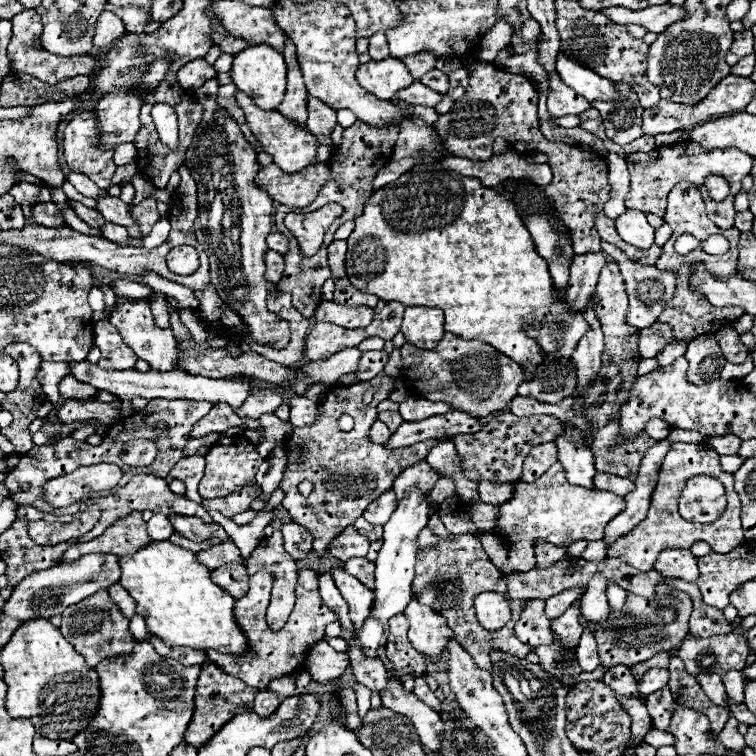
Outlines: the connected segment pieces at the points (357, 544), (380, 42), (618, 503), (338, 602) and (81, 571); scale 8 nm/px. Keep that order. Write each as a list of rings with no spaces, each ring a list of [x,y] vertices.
[[[349,525],[333,540],[333,544],[329,544],[327,554],[345,562],[353,556],[365,556],[367,548],[369,548],[369,540],[365,536],[361,536],[353,525]]]
[[[377,32],[373,38],[369,38],[371,44],[369,44],[369,54],[371,58],[375,60],[383,60],[389,56],[389,46],[387,46],[387,38],[383,32]]]
[[[555,462],[541,480],[531,484],[517,482],[513,500],[501,506],[501,518],[497,534],[511,542],[509,560],[502,568],[502,573],[525,572],[535,564],[533,544],[535,540],[547,540],[555,546],[569,546],[575,540],[601,540],[603,530],[611,518],[625,510],[625,500],[603,490],[589,490],[581,486],[571,486],[565,478],[565,470]]]
[[[329,572],[321,574],[319,576],[319,590],[321,590],[321,598],[323,602],[333,608],[333,612],[339,616],[339,622],[345,630],[353,632],[353,622],[349,620],[349,612],[347,612],[347,604],[345,604],[345,598],[341,596],[341,592],[337,590],[335,582],[333,582],[333,576]]]
[[[87,554],[73,564],[57,564],[49,570],[35,572],[25,580],[21,580],[13,590],[9,602],[5,604],[5,614],[15,616],[21,622],[33,620],[37,616],[49,620],[53,614],[61,614],[67,606],[77,604],[83,598],[89,598],[97,590],[109,588],[117,580],[119,580],[119,562],[113,554]]]

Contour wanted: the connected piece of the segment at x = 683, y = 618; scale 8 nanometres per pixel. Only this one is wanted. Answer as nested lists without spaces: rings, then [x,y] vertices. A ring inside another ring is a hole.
[[[657,584],[655,590],[657,590],[657,594],[651,600],[647,600],[643,596],[627,594],[623,608],[611,614],[607,626],[595,626],[595,624],[587,626],[589,630],[593,628],[593,636],[597,640],[597,652],[599,652],[599,660],[601,660],[603,668],[613,668],[617,664],[625,664],[627,668],[631,668],[643,660],[649,660],[657,652],[675,652],[681,646],[681,642],[689,634],[689,616],[693,610],[691,598],[679,590],[673,594],[665,594],[663,592],[663,590],[667,590],[665,584]],[[663,606],[677,610],[677,616],[671,624],[665,624],[657,616],[657,608],[663,608]]]

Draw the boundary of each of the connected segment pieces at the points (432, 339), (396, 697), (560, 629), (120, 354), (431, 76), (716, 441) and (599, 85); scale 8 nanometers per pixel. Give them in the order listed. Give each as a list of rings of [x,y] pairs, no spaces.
[[[407,308],[401,332],[417,348],[435,348],[443,338],[443,312],[437,308]]]
[[[385,628],[385,634],[379,642],[377,648],[377,656],[381,658],[381,662],[387,668],[387,688],[381,692],[381,700],[385,708],[391,708],[397,714],[407,716],[417,734],[419,734],[419,742],[425,750],[431,752],[441,752],[441,740],[443,740],[443,720],[437,712],[433,712],[425,702],[421,702],[413,692],[407,692],[403,688],[403,682],[395,676],[393,664],[387,660],[385,656],[385,644],[387,644],[387,634],[389,628]]]
[[[571,604],[559,618],[555,618],[551,622],[551,630],[555,632],[555,638],[559,640],[561,648],[567,650],[575,650],[583,632],[583,626],[579,624],[579,610],[581,604]]]
[[[109,319],[99,321],[94,325],[94,344],[101,348],[99,366],[107,370],[123,370],[133,368],[138,357],[123,344],[123,339]]]
[[[431,70],[431,72],[427,72],[423,78],[421,78],[421,82],[425,84],[425,86],[429,86],[431,90],[435,90],[435,92],[439,92],[439,94],[447,94],[447,90],[449,90],[449,78],[447,78],[447,74],[445,72],[441,72],[441,70]]]
[[[725,434],[725,436],[707,438],[705,444],[715,448],[719,454],[737,454],[737,448],[741,446],[741,440],[737,436],[733,436],[733,434]]]
[[[567,54],[557,56],[557,72],[567,86],[571,86],[577,94],[587,98],[589,102],[613,100],[613,96],[617,94],[611,80],[599,76],[597,72],[591,72],[589,68],[579,64],[575,58],[569,58]]]

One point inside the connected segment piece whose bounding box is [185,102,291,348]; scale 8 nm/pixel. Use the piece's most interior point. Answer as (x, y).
(234, 219)

